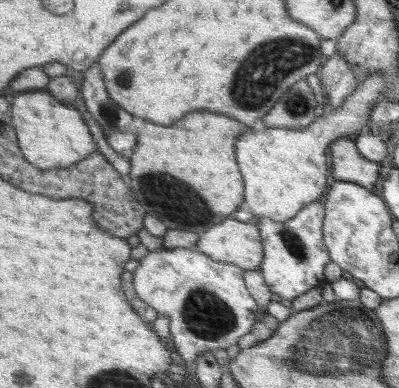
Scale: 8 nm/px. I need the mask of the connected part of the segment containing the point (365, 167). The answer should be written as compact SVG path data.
M337 139L330 151L333 162L332 181L353 182L371 190L379 179L380 162L365 158L355 142Z

